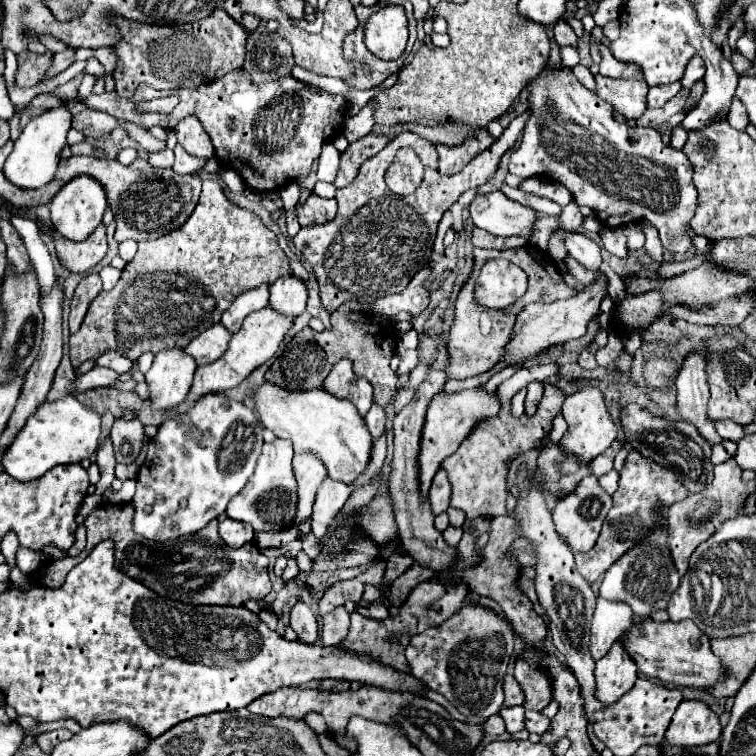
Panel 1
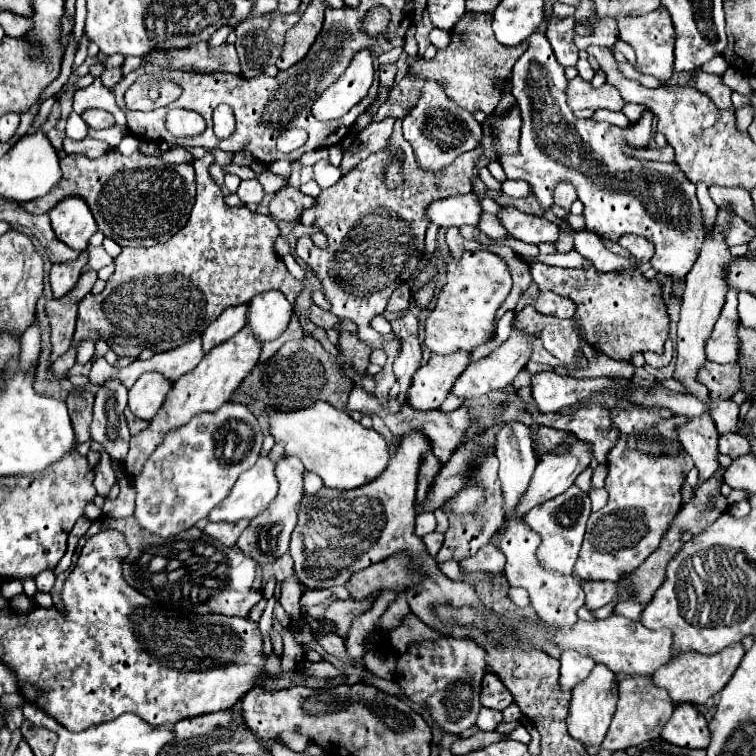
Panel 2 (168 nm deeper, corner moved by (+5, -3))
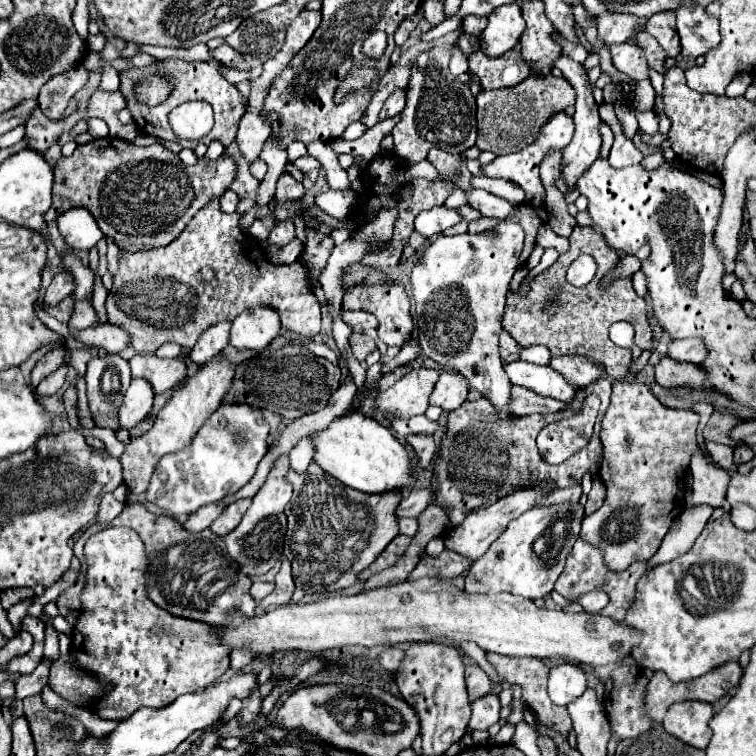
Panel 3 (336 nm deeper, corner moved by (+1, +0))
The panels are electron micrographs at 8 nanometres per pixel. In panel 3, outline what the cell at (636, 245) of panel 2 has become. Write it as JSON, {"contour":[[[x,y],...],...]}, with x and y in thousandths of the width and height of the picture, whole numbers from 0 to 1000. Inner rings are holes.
{"contour":[[[823,339],[820,352],[817,352],[817,362],[820,365],[836,365],[847,354],[849,354],[849,347],[841,339]]]}

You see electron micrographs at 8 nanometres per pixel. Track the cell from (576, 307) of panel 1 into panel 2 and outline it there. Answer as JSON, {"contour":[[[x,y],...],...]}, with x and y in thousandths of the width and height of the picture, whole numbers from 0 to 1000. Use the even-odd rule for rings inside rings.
{"contour":[[[677,435],[677,443],[672,451],[667,451],[661,459],[656,459],[646,472],[630,478],[630,480],[622,480],[611,493],[608,499],[603,501],[603,507],[598,509],[598,522],[603,525],[611,525],[611,528],[624,528],[624,525],[635,525],[635,522],[643,522],[646,517],[651,515],[667,515],[669,509],[675,509],[675,504],[685,496],[685,491],[696,483],[696,478],[701,475],[701,448],[706,443],[696,443],[696,440],[688,440],[685,435],[680,438]]]}

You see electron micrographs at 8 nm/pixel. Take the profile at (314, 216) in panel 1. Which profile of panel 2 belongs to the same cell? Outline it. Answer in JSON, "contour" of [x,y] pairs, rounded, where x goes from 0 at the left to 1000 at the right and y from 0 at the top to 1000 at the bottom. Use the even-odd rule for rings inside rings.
{"contour":[[[378,245],[362,255],[362,261],[357,266],[357,284],[362,290],[373,290],[373,292],[392,292],[394,284],[413,271],[415,271],[413,261]]]}

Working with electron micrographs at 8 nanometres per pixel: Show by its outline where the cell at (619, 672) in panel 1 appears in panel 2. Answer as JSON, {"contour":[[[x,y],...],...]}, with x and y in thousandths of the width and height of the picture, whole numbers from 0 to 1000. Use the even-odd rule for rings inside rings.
{"contour":[[[788,880],[772,903],[767,903],[762,911],[757,911],[757,925],[751,935],[751,948],[749,959],[757,975],[767,980],[772,988],[778,985],[794,985],[799,980],[799,972],[807,962],[810,943],[815,940],[815,927],[817,927],[817,903],[812,898],[812,890],[802,880]]]}

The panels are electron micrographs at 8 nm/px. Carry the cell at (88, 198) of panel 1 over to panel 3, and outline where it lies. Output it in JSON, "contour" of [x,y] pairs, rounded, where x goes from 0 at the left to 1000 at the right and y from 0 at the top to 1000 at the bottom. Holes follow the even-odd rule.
{"contour":[[[111,275],[87,278],[85,283],[79,283],[79,288],[74,294],[77,294],[79,310],[85,312],[85,317],[93,328],[101,328],[101,331],[122,328],[135,315],[135,307],[132,307],[124,286],[116,283],[116,278],[111,278]]]}

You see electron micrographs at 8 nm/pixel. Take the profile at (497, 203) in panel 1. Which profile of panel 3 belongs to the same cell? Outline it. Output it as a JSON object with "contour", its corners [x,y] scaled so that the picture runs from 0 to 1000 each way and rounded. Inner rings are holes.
{"contour":[[[574,272],[569,278],[558,278],[550,291],[548,291],[548,302],[550,307],[556,307],[563,315],[571,315],[577,310],[582,310],[585,304],[606,296],[611,291],[608,280],[603,275],[590,275],[590,272]]]}

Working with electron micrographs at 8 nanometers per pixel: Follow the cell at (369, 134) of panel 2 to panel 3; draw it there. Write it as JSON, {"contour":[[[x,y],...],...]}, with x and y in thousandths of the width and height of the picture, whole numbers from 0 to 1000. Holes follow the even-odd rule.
{"contour":[[[524,119],[511,135],[508,135],[508,143],[503,148],[503,159],[511,159],[511,156],[519,156],[524,153],[526,148],[532,148],[537,140],[537,127],[532,119]]]}

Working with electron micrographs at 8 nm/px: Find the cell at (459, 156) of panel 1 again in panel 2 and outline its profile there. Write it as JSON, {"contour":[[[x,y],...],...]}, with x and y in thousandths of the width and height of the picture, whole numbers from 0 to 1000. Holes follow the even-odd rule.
{"contour":[[[574,104],[561,107],[553,139],[532,157],[532,173],[534,184],[548,194],[553,218],[569,226],[582,226],[606,205],[630,197],[640,179],[635,163],[624,155],[624,149],[614,147],[598,131],[593,131],[593,126],[587,126],[587,118]]]}

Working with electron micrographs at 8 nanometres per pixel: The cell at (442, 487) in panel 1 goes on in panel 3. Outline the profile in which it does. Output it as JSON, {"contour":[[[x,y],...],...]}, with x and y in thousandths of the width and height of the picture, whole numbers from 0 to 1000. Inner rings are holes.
{"contour":[[[540,577],[540,587],[545,590],[545,595],[553,603],[553,616],[556,619],[566,619],[574,601],[577,601],[577,587],[569,577]]]}

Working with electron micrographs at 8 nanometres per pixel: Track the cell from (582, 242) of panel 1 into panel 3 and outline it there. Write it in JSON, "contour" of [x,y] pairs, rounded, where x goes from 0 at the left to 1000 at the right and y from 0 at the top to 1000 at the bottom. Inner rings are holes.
{"contour":[[[622,251],[619,254],[619,270],[624,275],[632,275],[638,280],[638,286],[659,288],[659,291],[675,288],[685,275],[685,270],[677,270],[675,265],[653,259],[643,251]]]}

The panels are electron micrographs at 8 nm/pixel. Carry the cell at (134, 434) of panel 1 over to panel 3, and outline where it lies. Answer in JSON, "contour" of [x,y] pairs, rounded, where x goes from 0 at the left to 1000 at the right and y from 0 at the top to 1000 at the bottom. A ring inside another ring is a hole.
{"contour":[[[143,468],[138,474],[127,471],[116,479],[116,534],[130,566],[146,566],[151,571],[159,569],[156,542],[172,503],[172,484],[156,468]]]}

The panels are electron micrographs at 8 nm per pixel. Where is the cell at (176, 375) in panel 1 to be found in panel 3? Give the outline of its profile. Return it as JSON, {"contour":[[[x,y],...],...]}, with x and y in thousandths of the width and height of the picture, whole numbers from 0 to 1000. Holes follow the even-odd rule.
{"contour":[[[177,500],[164,521],[164,532],[159,540],[159,563],[177,566],[198,548],[201,534],[204,534],[201,508],[190,500]]]}

